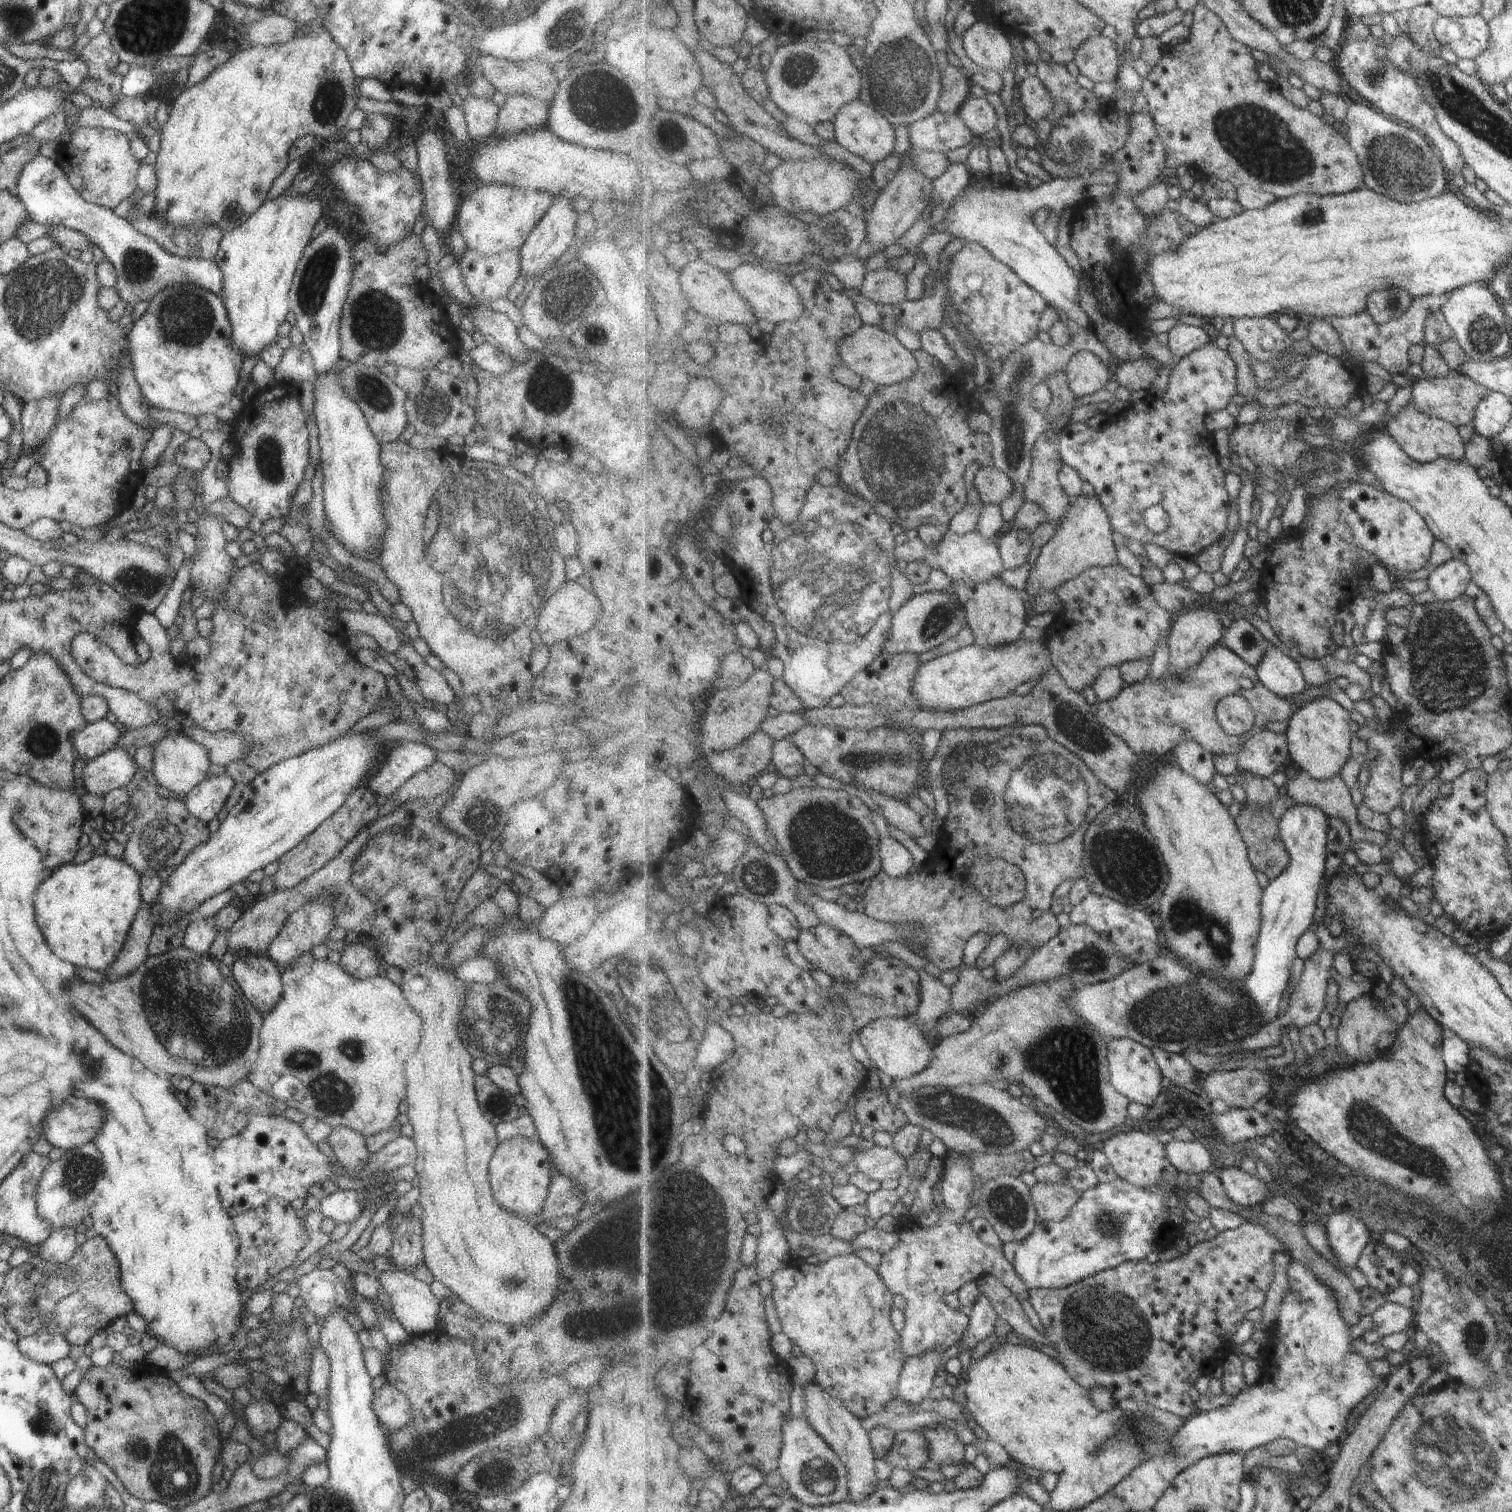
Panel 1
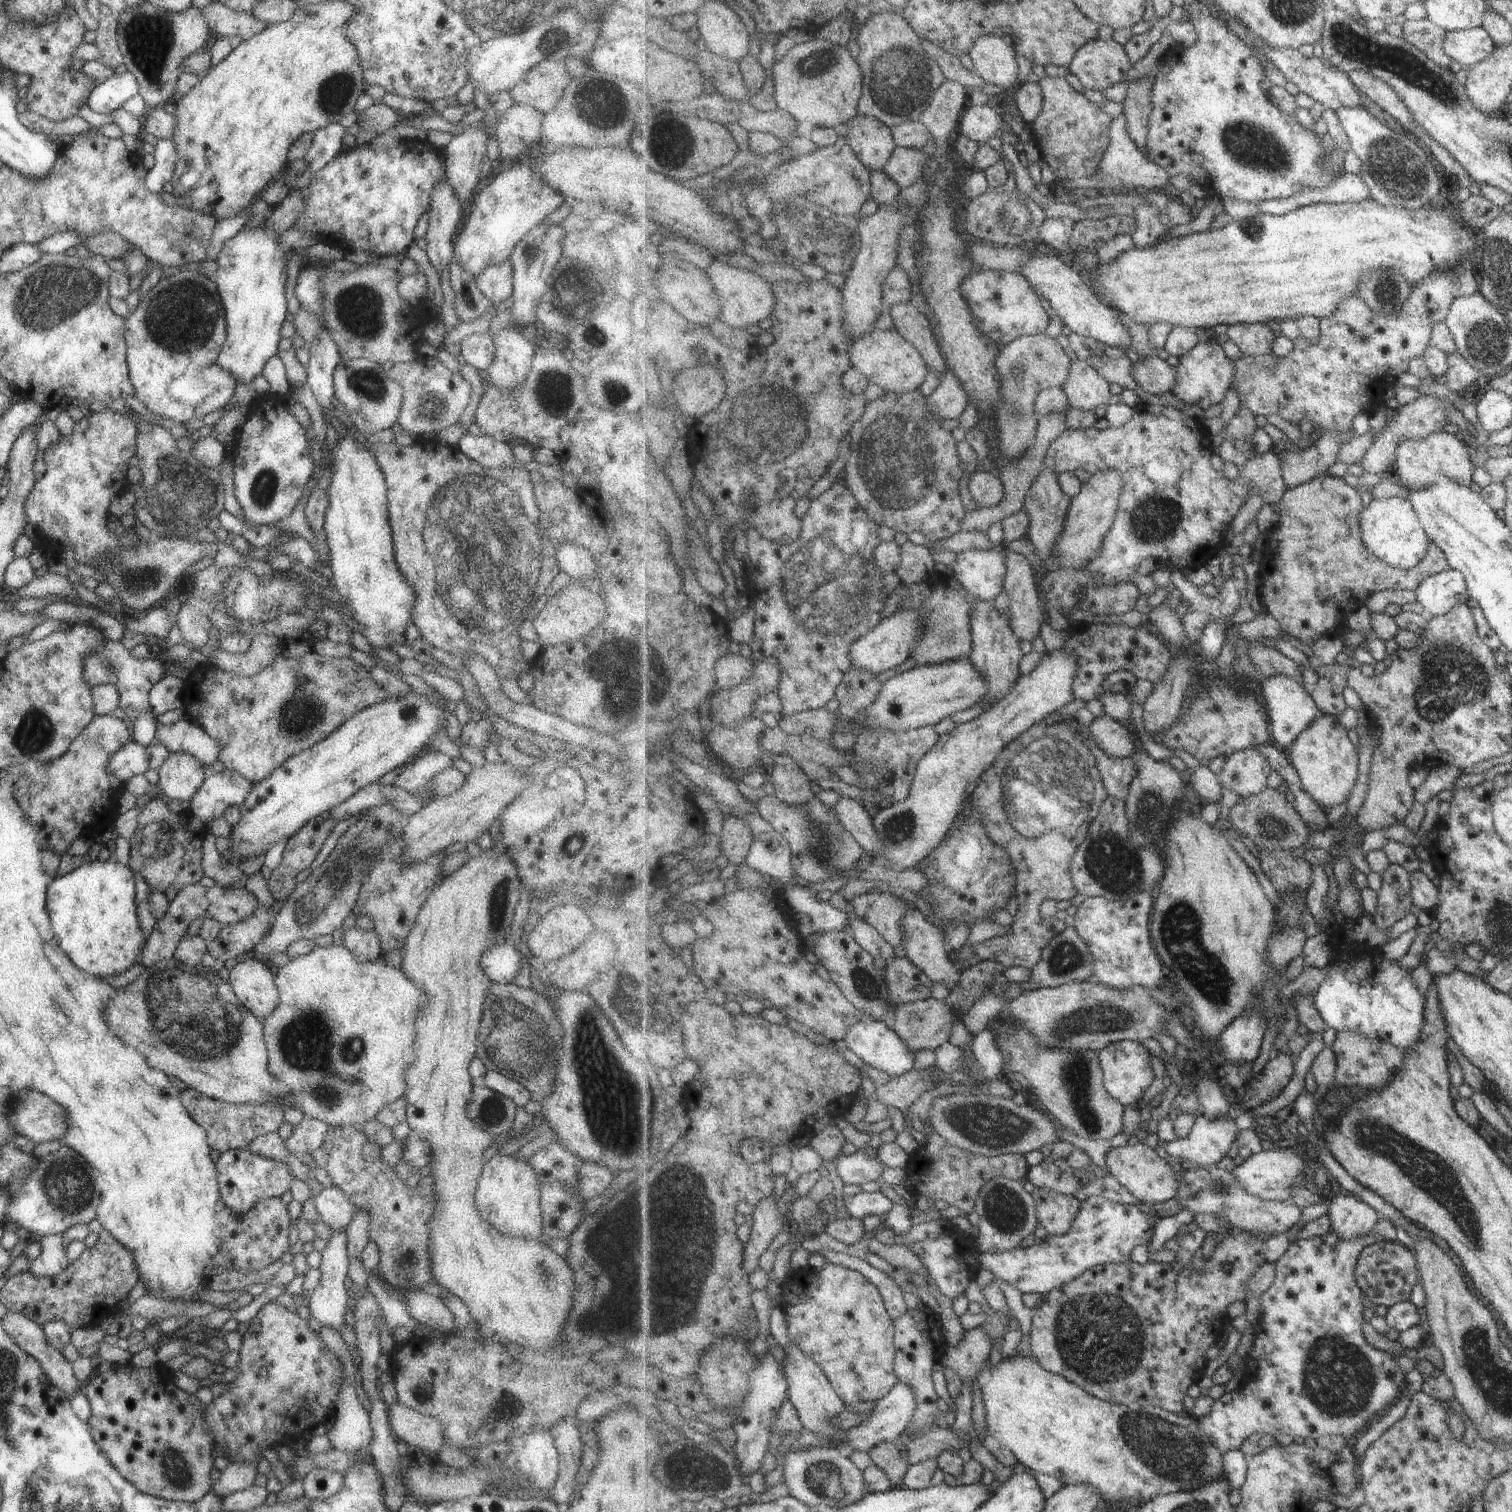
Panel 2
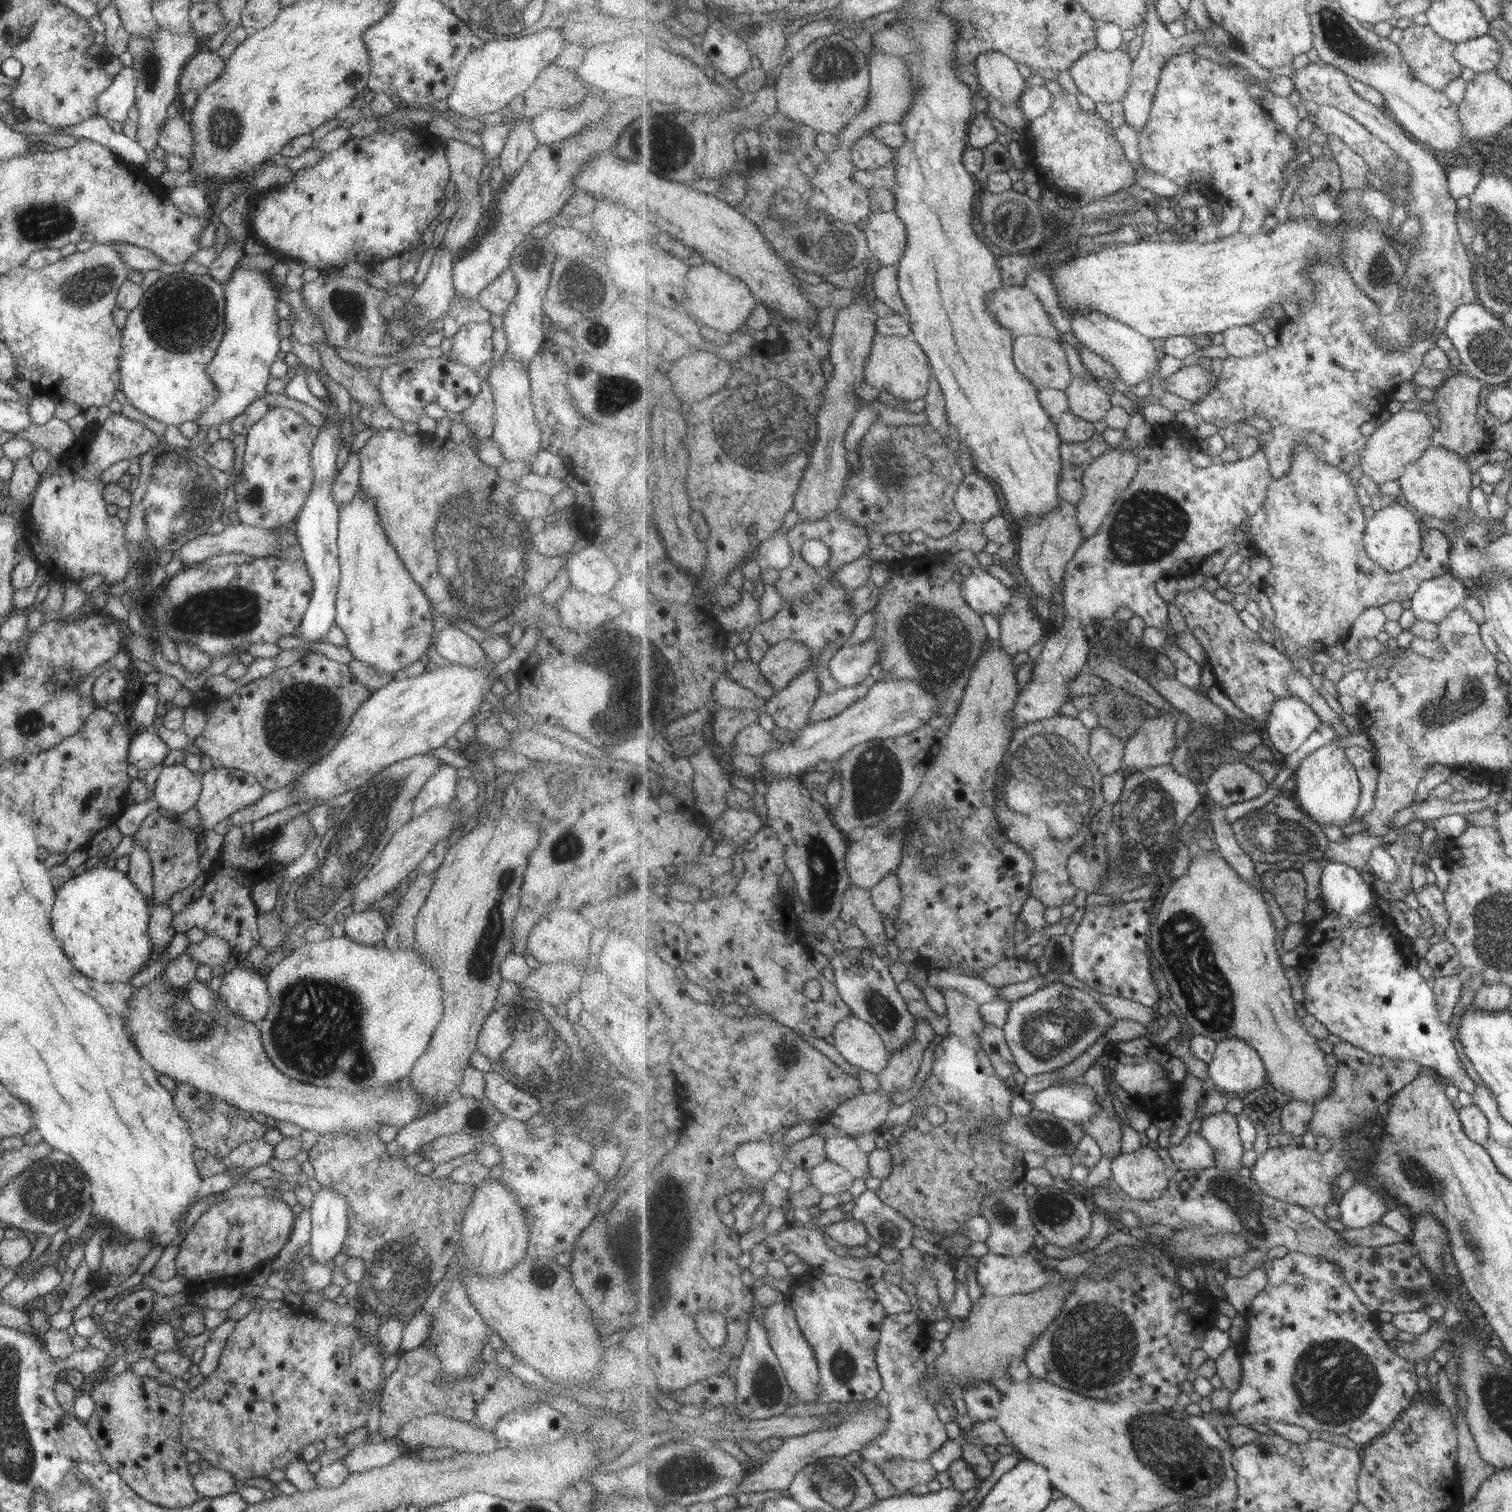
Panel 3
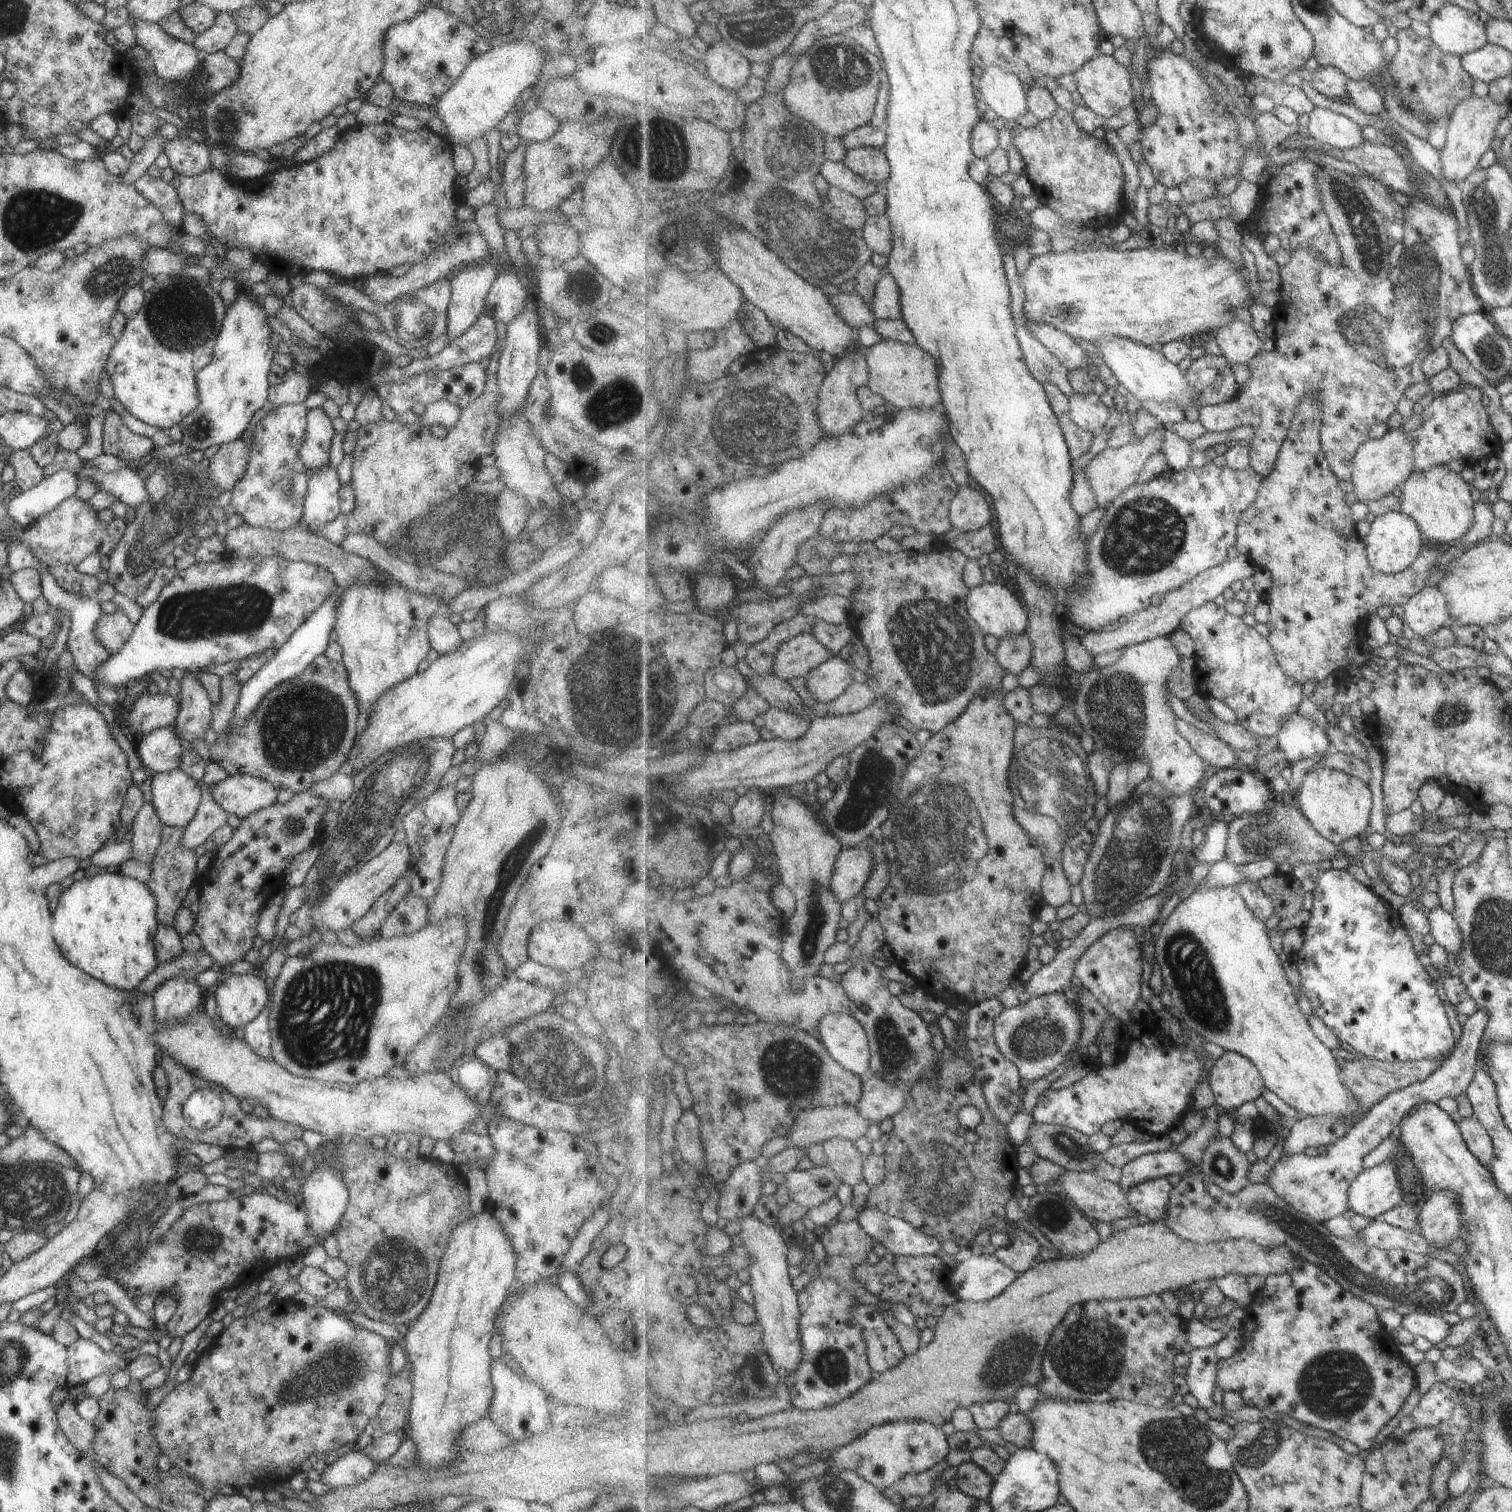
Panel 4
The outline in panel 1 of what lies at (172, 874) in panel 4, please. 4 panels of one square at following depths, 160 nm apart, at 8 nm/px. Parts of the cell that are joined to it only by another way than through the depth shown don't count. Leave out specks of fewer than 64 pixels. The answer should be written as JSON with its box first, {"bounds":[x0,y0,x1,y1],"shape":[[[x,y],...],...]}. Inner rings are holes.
{"bounds":[124,767,212,876],"shape":[[[138,767],[124,788],[129,794],[126,803],[136,811],[133,832],[125,845],[124,860],[135,868],[140,876],[146,869],[156,872],[166,866],[175,869],[193,848],[209,839],[212,832],[207,823],[190,815],[184,801],[167,799],[158,794],[159,784],[154,779],[152,770]]]}

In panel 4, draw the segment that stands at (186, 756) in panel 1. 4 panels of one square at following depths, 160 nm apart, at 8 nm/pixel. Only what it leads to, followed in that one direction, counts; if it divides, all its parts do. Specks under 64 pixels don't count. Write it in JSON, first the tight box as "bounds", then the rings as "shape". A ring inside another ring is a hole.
{"bounds":[152,766,203,828],"shape":[[[179,766],[168,772],[152,775],[153,807],[164,825],[185,828],[194,818],[203,794],[202,783],[188,776]]]}

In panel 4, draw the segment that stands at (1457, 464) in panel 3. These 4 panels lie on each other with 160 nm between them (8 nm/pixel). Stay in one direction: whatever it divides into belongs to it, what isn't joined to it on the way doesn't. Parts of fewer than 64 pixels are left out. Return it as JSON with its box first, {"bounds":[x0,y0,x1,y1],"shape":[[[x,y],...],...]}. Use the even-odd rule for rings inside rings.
{"bounds":[1402,465,1474,548],"shape":[[[1446,465],[1432,466],[1429,471],[1414,471],[1402,486],[1402,511],[1408,513],[1426,534],[1426,540],[1449,548],[1459,542],[1474,522],[1470,486],[1463,476]]]}

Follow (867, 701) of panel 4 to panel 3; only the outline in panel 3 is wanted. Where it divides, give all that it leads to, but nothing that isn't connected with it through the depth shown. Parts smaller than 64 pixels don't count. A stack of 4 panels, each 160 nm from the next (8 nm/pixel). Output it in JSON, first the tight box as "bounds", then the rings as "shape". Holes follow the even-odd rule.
{"bounds":[811,683,871,724],"shape":[[[863,683],[855,687],[841,688],[835,693],[825,693],[819,696],[814,710],[811,712],[811,724],[824,722],[834,717],[840,716],[845,710],[850,708],[852,703],[868,696],[871,688]]]}

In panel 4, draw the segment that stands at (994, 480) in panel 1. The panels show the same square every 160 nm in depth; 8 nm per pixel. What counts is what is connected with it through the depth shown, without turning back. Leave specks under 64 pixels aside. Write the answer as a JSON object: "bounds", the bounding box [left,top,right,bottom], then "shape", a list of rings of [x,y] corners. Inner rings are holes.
{"bounds":[951,487,990,532],"shape":[[[961,487],[951,504],[951,517],[956,529],[976,532],[990,525],[990,504],[978,489]]]}

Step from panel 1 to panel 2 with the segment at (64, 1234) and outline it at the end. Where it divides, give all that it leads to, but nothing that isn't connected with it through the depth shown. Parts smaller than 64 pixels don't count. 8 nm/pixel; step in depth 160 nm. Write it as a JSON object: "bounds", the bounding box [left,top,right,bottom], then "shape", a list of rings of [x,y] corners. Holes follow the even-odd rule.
{"bounds":[29,1233,68,1277],"shape":[[[60,1233],[42,1238],[40,1255],[31,1260],[29,1271],[35,1277],[52,1277],[59,1275],[68,1265],[64,1235]]]}

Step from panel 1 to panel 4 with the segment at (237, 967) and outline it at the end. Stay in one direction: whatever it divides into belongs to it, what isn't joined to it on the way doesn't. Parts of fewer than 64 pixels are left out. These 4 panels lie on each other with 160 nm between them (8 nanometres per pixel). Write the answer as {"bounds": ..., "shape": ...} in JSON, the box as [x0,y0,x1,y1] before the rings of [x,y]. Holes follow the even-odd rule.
{"bounds":[216,972,270,1030],"shape":[[[253,972],[224,974],[216,985],[217,1013],[234,1030],[244,1028],[270,1002],[265,980]]]}

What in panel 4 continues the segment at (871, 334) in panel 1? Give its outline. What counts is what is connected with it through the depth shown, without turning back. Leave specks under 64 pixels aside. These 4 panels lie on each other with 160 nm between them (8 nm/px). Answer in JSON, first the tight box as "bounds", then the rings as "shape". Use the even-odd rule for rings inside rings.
{"bounds":[866,341,942,409],"shape":[[[883,341],[866,350],[871,366],[871,389],[882,395],[897,409],[938,408],[942,406],[940,362],[931,352],[918,344],[906,344],[900,341]]]}

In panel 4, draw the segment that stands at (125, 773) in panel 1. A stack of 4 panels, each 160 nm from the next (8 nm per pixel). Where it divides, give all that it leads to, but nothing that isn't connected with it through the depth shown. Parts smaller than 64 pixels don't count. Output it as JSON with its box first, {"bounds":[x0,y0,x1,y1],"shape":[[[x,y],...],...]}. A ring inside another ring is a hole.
{"bounds":[136,727,183,774],"shape":[[[164,727],[149,732],[138,744],[136,755],[141,766],[148,773],[155,774],[178,767],[183,752],[176,732]]]}

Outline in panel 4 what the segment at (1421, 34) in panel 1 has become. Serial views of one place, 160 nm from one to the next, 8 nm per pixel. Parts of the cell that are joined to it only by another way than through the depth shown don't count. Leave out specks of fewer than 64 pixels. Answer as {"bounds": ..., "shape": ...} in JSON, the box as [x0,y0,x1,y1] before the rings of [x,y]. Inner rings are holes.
{"bounds":[1391,27,1474,120],"shape":[[[1410,27],[1397,32],[1399,51],[1391,66],[1391,76],[1405,94],[1402,104],[1417,113],[1428,113],[1434,120],[1453,113],[1453,110],[1472,93],[1474,77],[1462,65],[1462,58],[1445,53],[1432,37],[1422,37]]]}

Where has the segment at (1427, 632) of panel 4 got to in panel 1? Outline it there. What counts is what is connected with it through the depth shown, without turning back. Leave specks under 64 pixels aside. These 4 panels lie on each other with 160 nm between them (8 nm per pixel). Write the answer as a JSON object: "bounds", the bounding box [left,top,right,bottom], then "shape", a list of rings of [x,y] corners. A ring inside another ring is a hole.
{"bounds":[1428,558,1471,601],"shape":[[[1452,558],[1432,571],[1428,578],[1428,589],[1434,593],[1437,601],[1451,601],[1464,594],[1471,580],[1468,564]]]}

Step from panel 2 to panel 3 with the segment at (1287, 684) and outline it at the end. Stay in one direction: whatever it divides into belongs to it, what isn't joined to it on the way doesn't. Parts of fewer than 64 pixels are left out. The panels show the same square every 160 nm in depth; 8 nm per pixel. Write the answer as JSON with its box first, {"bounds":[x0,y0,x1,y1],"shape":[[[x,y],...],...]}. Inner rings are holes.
{"bounds":[1267,696,1323,757],"shape":[[[1292,696],[1278,701],[1267,724],[1274,749],[1283,757],[1298,752],[1304,742],[1320,730],[1323,720],[1302,698]]]}

